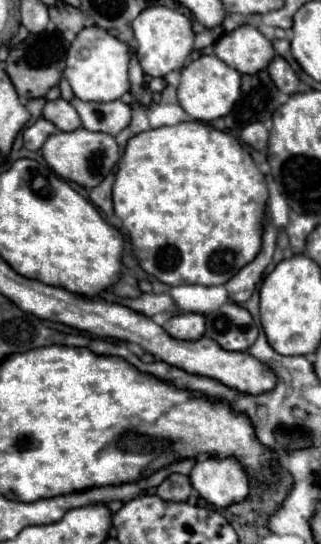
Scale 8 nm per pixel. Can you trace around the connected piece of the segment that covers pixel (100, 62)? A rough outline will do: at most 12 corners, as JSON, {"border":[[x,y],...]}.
{"border":[[91,26],[67,52],[65,78],[83,102],[129,90],[127,44]]}

